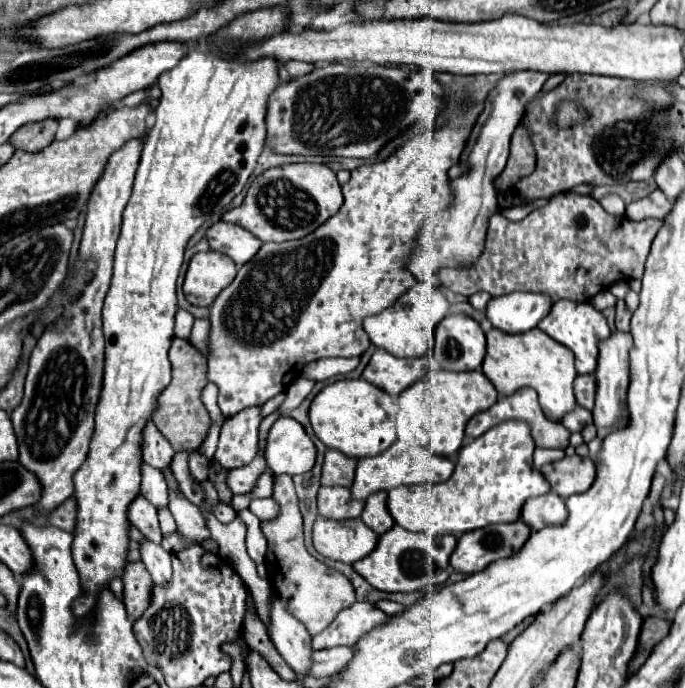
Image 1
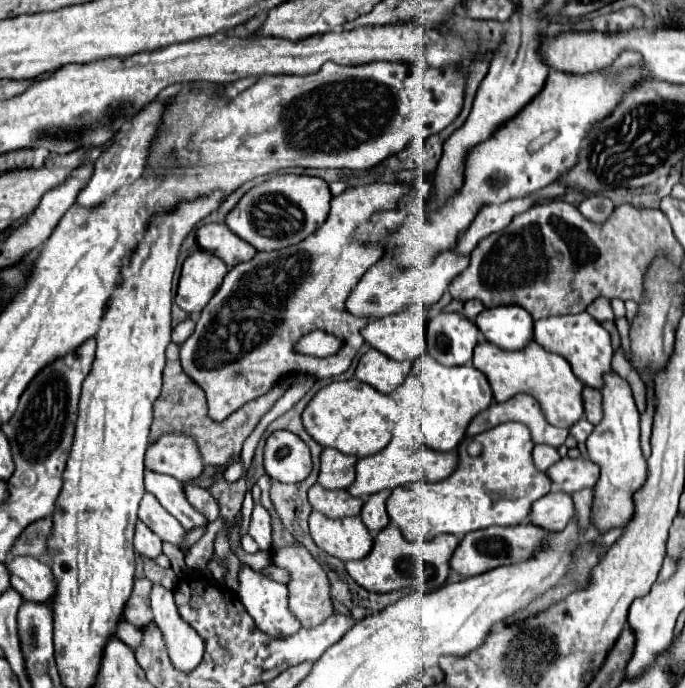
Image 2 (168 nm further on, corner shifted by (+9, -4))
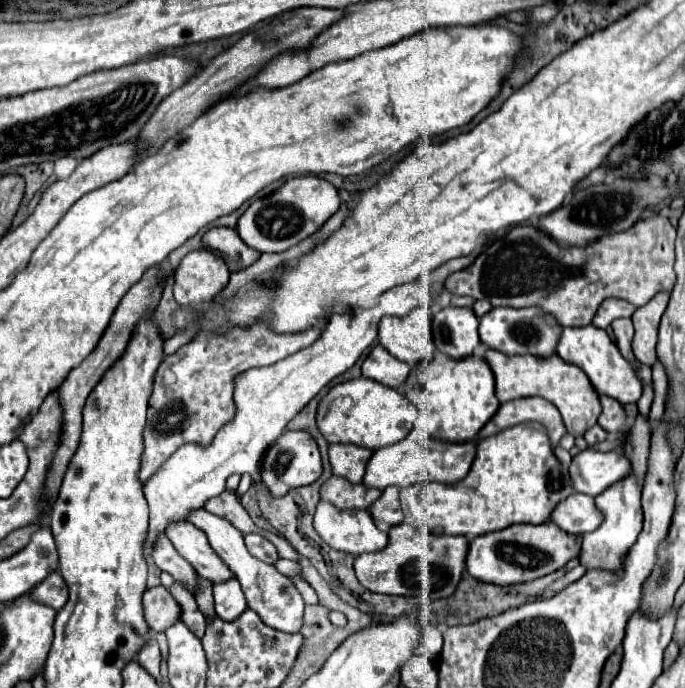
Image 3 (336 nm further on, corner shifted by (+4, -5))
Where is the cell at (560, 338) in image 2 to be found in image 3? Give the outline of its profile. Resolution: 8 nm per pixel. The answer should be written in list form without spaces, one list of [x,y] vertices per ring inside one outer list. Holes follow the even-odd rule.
[[[593,324],[583,328],[563,328],[561,340],[557,344],[557,354],[565,362],[579,366],[599,394],[611,396],[621,404],[635,404],[641,398],[641,382],[635,378],[631,366],[621,356],[619,348],[615,346],[615,342],[609,338],[605,330],[595,328]]]

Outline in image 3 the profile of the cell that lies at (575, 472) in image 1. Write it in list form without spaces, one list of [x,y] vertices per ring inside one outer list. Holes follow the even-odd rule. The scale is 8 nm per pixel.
[[[587,448],[573,458],[569,468],[575,492],[599,496],[623,476],[631,476],[631,462],[617,452],[599,452]]]

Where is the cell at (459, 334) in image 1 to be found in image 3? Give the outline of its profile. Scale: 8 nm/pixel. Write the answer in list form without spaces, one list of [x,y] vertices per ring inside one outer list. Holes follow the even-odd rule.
[[[447,306],[433,316],[433,338],[439,352],[451,358],[471,356],[479,346],[477,316],[471,308]]]

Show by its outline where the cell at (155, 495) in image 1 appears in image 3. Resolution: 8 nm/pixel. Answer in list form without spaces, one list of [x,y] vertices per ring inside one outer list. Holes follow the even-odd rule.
[[[191,522],[171,524],[167,528],[167,538],[173,542],[177,552],[187,558],[187,562],[197,570],[197,574],[211,584],[221,584],[235,578],[227,564],[213,552],[207,536]]]

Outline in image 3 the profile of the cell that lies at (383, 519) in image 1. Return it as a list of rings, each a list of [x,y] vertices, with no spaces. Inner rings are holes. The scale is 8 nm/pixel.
[[[397,486],[385,488],[381,498],[371,504],[369,512],[375,520],[381,520],[389,526],[401,524],[403,522],[403,510],[401,510],[401,504],[399,504],[399,488]]]

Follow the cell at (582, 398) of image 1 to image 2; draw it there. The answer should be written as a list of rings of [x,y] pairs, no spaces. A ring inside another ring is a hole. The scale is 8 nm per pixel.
[[[584,387],[582,391],[582,401],[584,401],[584,417],[596,425],[602,419],[602,395],[598,389]]]

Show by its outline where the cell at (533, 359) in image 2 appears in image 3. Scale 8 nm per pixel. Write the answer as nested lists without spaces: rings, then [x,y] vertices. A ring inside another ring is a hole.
[[[487,350],[485,360],[489,362],[493,374],[495,374],[495,394],[499,402],[509,402],[515,398],[527,398],[527,396],[541,396],[557,406],[561,412],[563,424],[569,434],[583,436],[587,428],[593,428],[597,424],[597,418],[601,414],[599,394],[595,388],[591,388],[587,376],[579,372],[579,368],[571,364],[563,364],[559,356],[549,358],[537,358],[537,356],[507,356],[499,350]]]

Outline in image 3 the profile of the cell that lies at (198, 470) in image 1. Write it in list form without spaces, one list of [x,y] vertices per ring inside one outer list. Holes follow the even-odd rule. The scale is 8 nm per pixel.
[[[255,324],[249,330],[233,328],[227,336],[209,336],[203,332],[189,344],[181,346],[175,354],[165,356],[153,378],[153,392],[147,408],[147,424],[143,430],[143,460],[139,480],[151,478],[161,464],[179,448],[179,444],[199,442],[207,444],[215,432],[235,414],[233,390],[235,376],[247,368],[271,366],[301,348],[311,346],[321,328],[311,328],[297,334],[275,334],[265,324]]]

